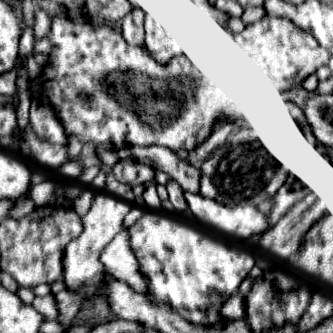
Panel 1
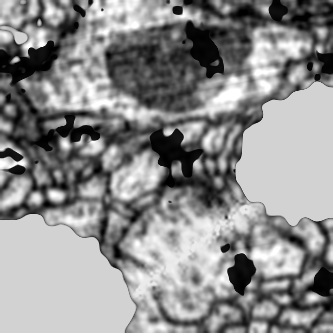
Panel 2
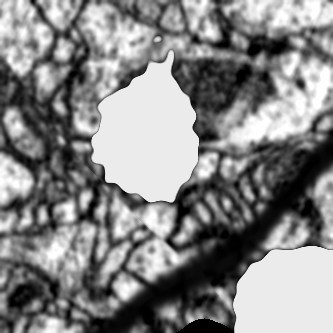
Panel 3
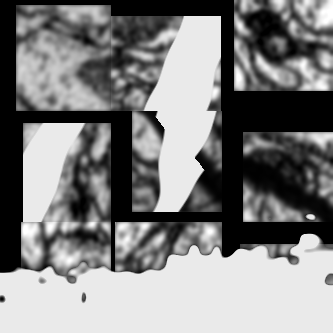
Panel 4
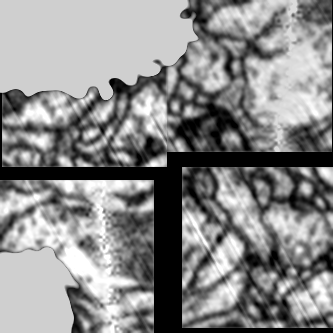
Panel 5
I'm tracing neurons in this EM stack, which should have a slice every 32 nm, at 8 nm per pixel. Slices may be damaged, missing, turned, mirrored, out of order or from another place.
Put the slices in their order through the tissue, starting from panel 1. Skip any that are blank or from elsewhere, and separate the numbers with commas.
1, 5, 4, 3, 2

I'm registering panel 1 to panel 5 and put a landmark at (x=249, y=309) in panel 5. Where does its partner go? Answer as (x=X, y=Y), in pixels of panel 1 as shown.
(x=95, y=322)

